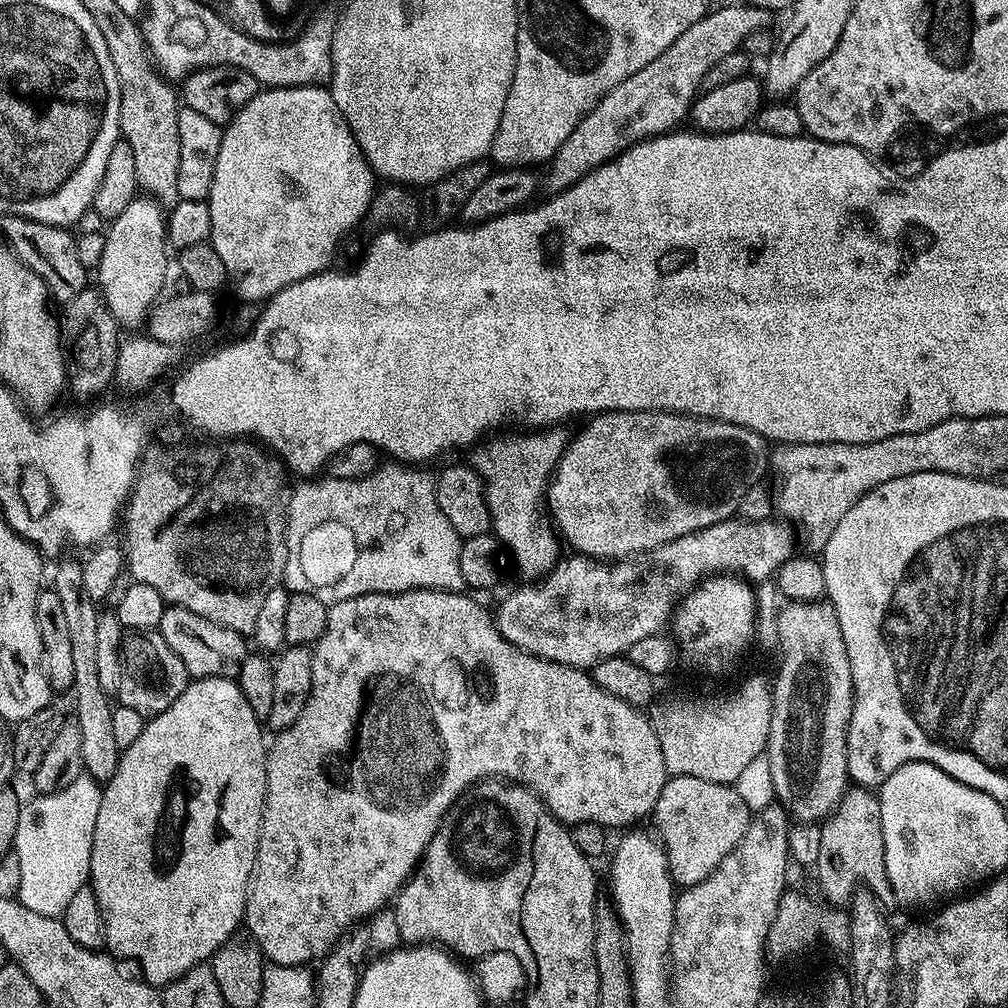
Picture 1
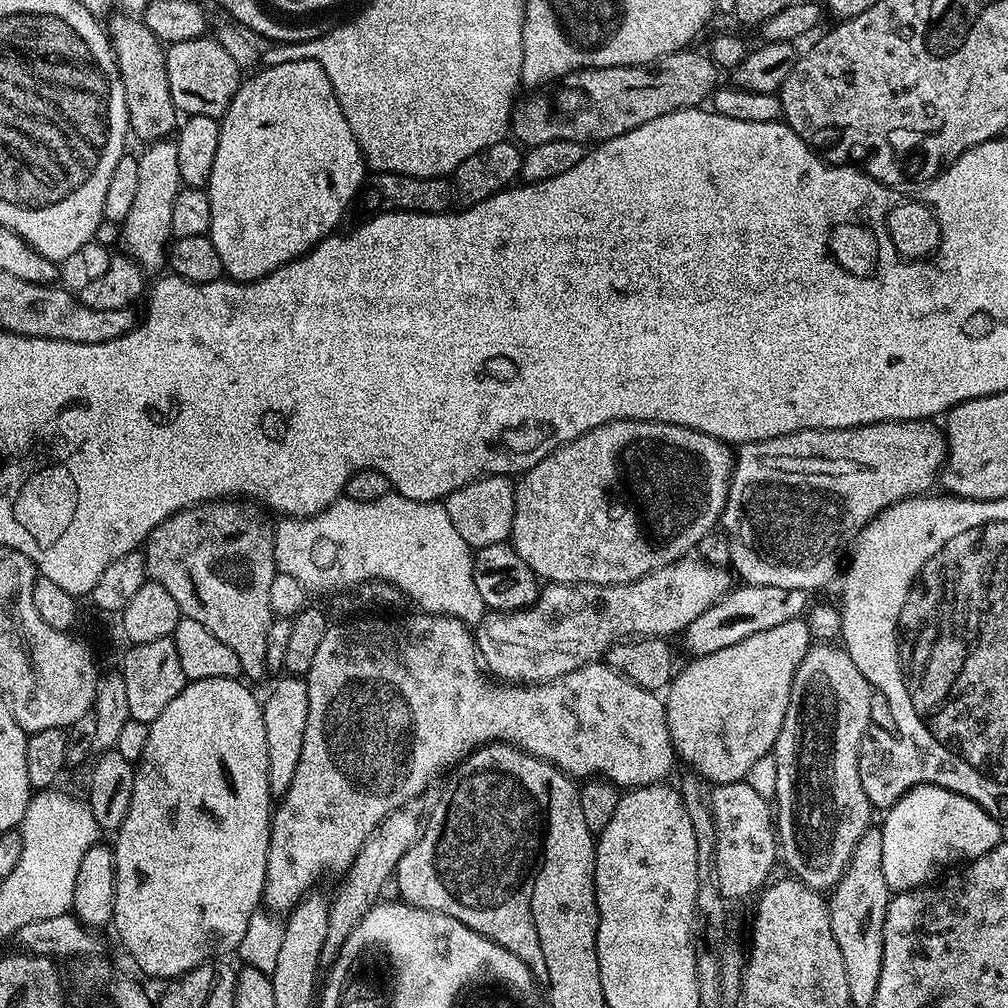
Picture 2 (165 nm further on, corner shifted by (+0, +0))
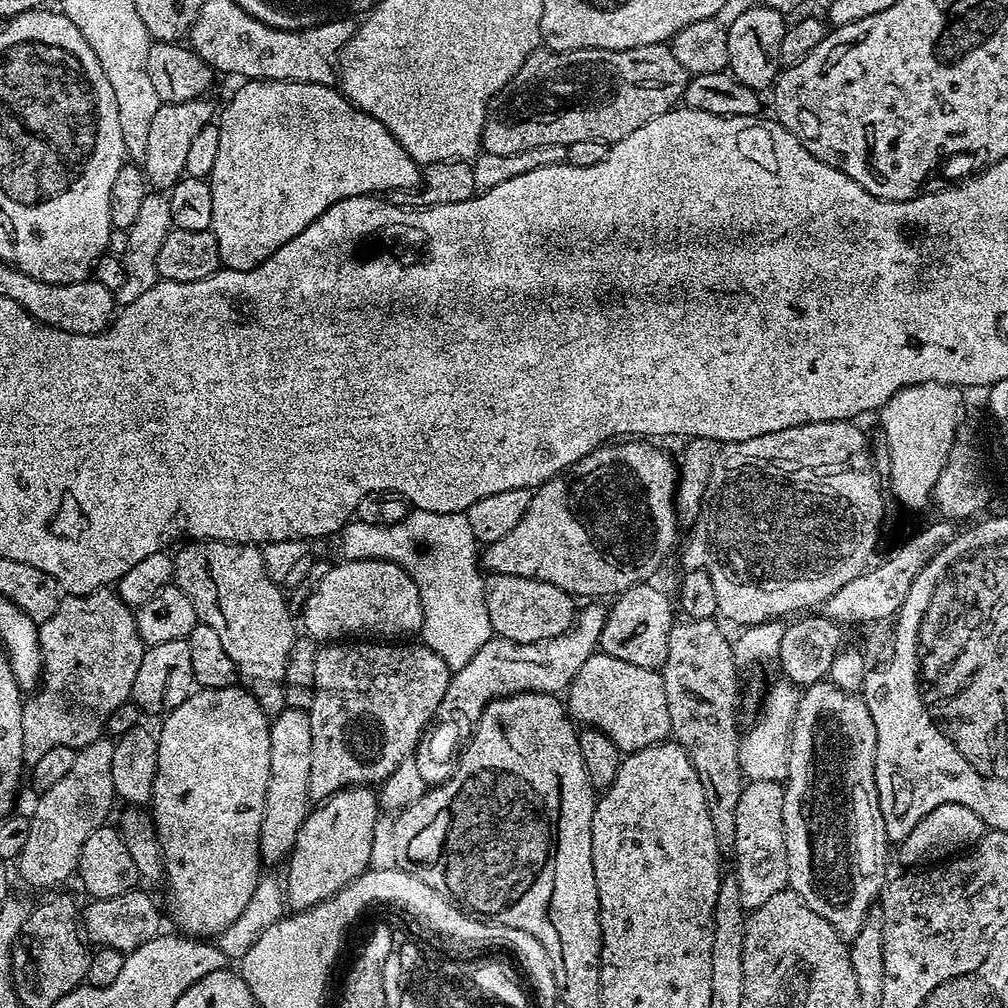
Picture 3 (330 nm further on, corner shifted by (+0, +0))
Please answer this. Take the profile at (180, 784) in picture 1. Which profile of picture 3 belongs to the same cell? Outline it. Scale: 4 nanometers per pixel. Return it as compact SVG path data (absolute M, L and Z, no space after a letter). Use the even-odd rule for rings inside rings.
M243 686L230 688L200 688L182 702L175 710L163 717L164 725L158 728L156 745L158 746L158 768L154 778L154 788L150 801L150 815L156 824L156 834L160 839L160 850L164 855L163 879L168 880L168 912L181 933L197 938L216 938L224 932L246 908L253 897L255 887L262 877L260 858L260 827L264 817L266 790L270 782L270 717L258 706L255 698Z

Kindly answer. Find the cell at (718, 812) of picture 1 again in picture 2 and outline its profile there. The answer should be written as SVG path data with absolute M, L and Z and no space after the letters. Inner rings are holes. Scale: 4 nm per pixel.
M744 780L717 784L710 795L717 830L716 866L721 894L726 901L733 902L751 892L759 893L769 883L776 860L778 864L778 833L773 805Z

